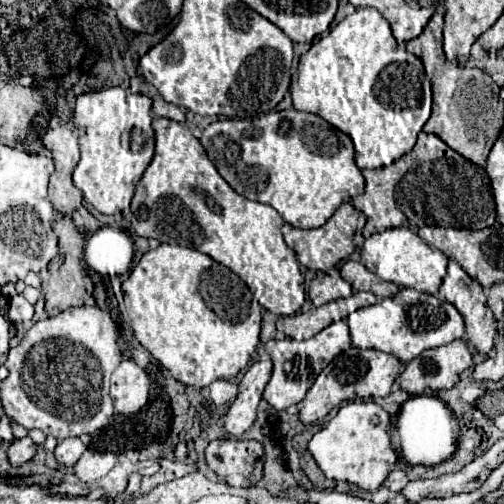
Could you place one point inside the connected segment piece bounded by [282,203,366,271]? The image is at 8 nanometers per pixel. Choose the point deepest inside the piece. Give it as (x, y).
(320, 249)

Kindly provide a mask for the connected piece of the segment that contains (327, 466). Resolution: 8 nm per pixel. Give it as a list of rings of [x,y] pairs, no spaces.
[[[350,401],[344,403],[338,415],[318,431],[310,443],[308,451],[326,475],[326,479],[346,481],[364,491],[376,491],[396,463],[396,451],[390,443],[390,415],[372,401]]]

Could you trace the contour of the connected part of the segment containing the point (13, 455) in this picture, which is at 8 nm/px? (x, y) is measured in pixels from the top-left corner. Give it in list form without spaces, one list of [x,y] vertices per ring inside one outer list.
[[[24,437],[24,439],[16,439],[12,441],[10,449],[8,449],[8,459],[14,467],[20,467],[24,463],[28,463],[36,453],[36,445],[30,437]]]

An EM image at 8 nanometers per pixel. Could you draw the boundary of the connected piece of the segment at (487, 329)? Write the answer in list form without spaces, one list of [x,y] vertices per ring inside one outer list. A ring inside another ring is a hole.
[[[448,261],[448,275],[444,277],[444,283],[438,291],[438,299],[452,303],[460,311],[460,315],[466,321],[468,343],[476,347],[476,351],[480,353],[490,353],[490,349],[494,347],[494,337],[496,337],[496,319],[486,305],[486,295],[484,295],[482,285],[476,279],[472,279],[456,261]]]

